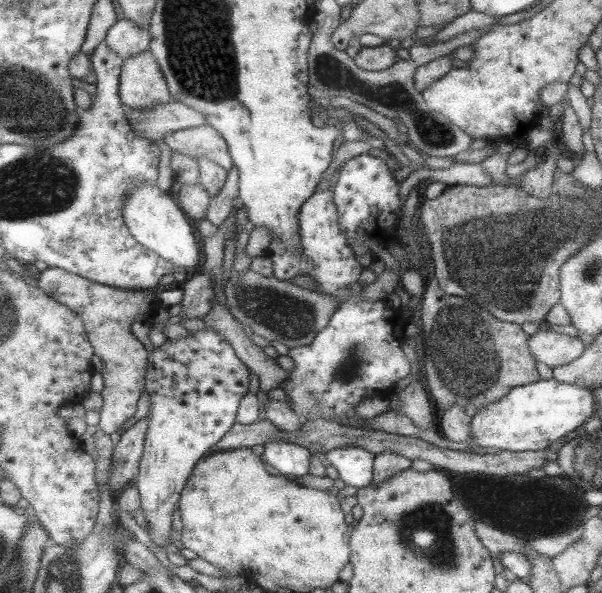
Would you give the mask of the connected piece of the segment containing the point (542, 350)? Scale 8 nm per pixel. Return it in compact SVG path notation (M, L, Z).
M540 330L532 334L528 338L528 347L537 360L552 369L575 361L585 350L579 336L574 338L552 330Z

